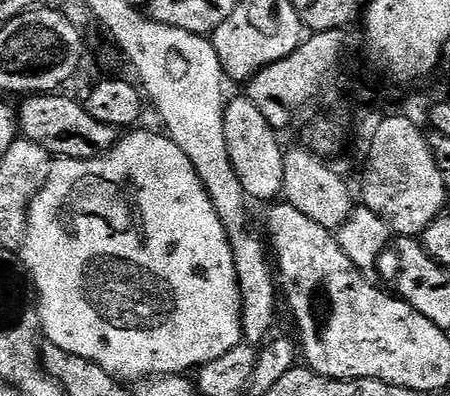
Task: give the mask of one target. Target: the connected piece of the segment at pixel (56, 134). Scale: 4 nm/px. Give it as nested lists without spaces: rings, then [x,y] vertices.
[[[51,92],[49,94],[32,94],[21,99],[22,107],[19,105],[16,110],[16,121],[21,137],[32,140],[40,144],[52,156],[63,158],[99,158],[102,154],[108,153],[118,142],[120,134],[117,129],[92,116],[87,112],[85,105],[81,101],[73,102],[70,98],[65,98],[65,93]]]

